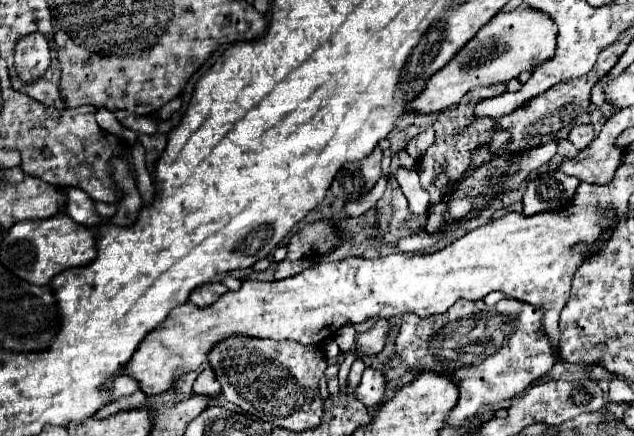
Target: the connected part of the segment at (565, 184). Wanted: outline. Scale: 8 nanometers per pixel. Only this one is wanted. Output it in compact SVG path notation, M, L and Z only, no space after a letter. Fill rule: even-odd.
M558 170L538 176L528 182L524 192L524 214L534 216L540 212L560 212L568 208L578 184L578 178L570 178Z

